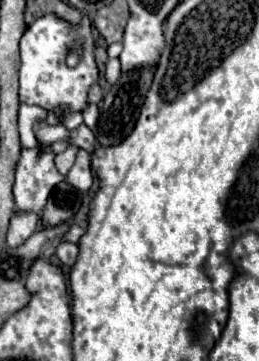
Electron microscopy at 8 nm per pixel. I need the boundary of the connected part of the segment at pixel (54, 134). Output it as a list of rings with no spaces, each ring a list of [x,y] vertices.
[[[44,118],[34,124],[34,134],[36,134],[38,142],[44,146],[48,146],[50,140],[64,140],[70,136],[70,132],[64,126],[50,126]]]

